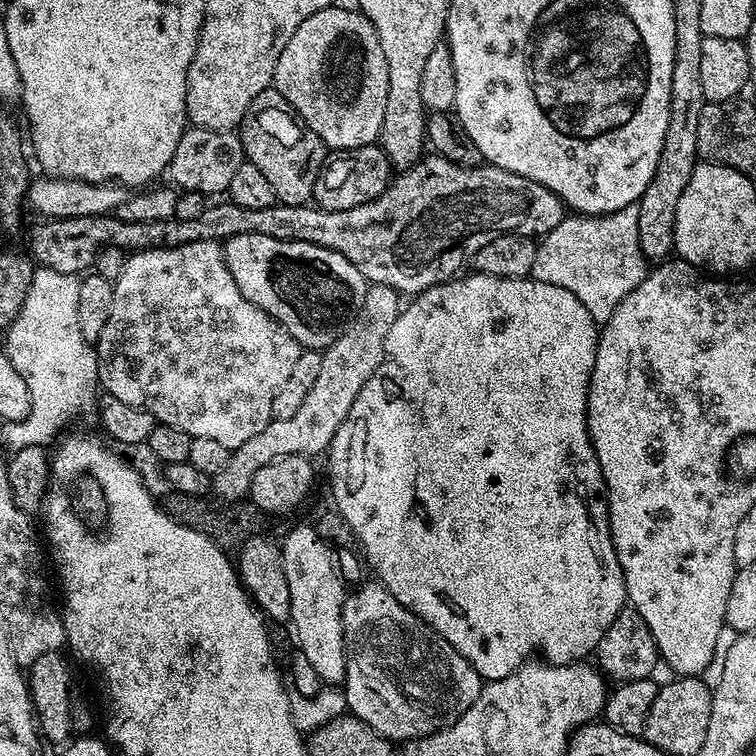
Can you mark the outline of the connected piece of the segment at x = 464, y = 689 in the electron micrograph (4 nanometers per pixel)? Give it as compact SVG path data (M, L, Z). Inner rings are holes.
M379 582L364 584L353 596L351 593L344 601L343 616L345 641L351 645L360 640L360 656L347 657L347 661L352 663L352 672L364 672L364 676L356 676L356 680L360 680L360 684L384 684L384 688L350 688L344 684L342 691L347 711L351 715L366 722L366 726L370 726L387 740L407 742L417 740L419 736L428 736L439 728L448 727L466 710L470 710L474 698L478 698L482 687L480 675L476 673L472 663L462 658L462 654L458 654L454 646L440 639L437 632L433 636L412 636L412 632L424 632L428 625L417 620L409 608L403 608L383 584ZM400 632L408 632L408 644L404 644L404 656L400 656L400 648L396 648L396 644L400 644Z

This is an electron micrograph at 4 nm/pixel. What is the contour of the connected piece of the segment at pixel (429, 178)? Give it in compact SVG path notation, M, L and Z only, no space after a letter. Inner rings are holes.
M435 154L425 155L423 158L417 160L411 168L403 169L403 171L393 179L392 183L388 185L385 192L378 198L374 198L362 206L354 206L354 210L326 210L319 206L313 206L311 203L281 204L279 202L271 204L269 208L247 208L246 206L238 206L231 202L225 202L225 204L209 203L202 210L202 214L198 214L198 218L193 218L190 222L177 220L175 218L170 220L159 220L158 222L130 222L129 220L120 220L114 214L109 214L107 216L79 216L78 218L62 218L61 220L48 218L43 222L40 222L40 225L29 234L29 249L27 248L27 251L30 253L31 259L35 261L37 265L49 268L50 270L58 270L59 272L68 275L75 275L87 273L89 269L95 265L96 255L104 248L122 248L125 253L131 254L134 252L141 252L147 248L177 248L182 244L198 242L199 240L223 242L229 240L231 236L237 236L238 234L266 234L270 238L289 240L290 242L310 242L314 246L322 246L326 250L334 250L338 254L342 254L342 258L354 262L354 266L358 266L358 270L363 274L369 285L385 284L386 286L390 286L395 292L401 294L407 294L407 292L412 292L408 294L419 294L426 291L428 288L433 288L435 284L442 284L446 280L453 279L453 277L461 271L459 268L462 267L463 264L467 265L469 261L471 261L472 256L478 254L478 250L482 250L482 246L486 246L486 242L494 242L494 238L498 238L507 232L514 232L518 236L535 237L537 234L546 233L554 226L558 226L558 222L563 220L566 215L566 205L564 201L561 200L559 196L553 194L545 184L527 180L525 176L519 176L510 170L496 168L493 164L487 162L481 163L480 165L482 165L481 168L478 168L479 166L456 164L452 160L447 160L445 156L438 156Z

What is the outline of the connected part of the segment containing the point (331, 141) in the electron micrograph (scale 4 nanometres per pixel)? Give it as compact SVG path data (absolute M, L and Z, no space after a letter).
M335 6L310 14L294 35L274 66L272 84L286 98L289 108L296 113L301 124L318 138L329 150L347 150L375 144L380 139L382 118L386 114L386 94L390 90L390 74L386 70L386 54L378 42L378 30L359 10L351 12Z

